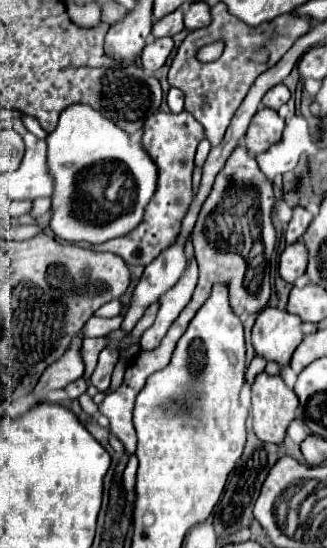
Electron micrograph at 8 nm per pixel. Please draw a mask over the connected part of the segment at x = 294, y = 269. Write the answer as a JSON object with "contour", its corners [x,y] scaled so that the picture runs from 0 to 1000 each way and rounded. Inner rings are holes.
{"contour":[[[914,438],[902,445],[884,445],[853,474],[853,500],[872,515],[896,518],[914,504],[927,504],[939,493],[939,453]]]}

